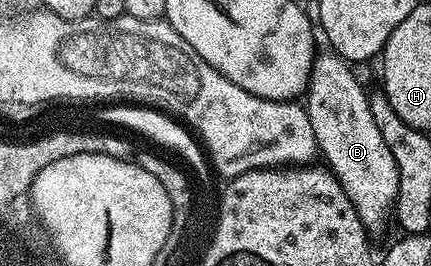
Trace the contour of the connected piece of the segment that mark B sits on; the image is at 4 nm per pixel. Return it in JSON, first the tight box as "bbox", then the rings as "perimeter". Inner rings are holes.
{"bbox":[306,49,398,233],"perimeter":[[[324,49],[322,53],[320,51],[312,60],[306,106],[319,154],[322,159],[324,155],[325,161],[328,162],[325,163],[327,168],[342,185],[346,197],[350,197],[350,205],[354,205],[364,228],[375,233],[380,223],[390,219],[390,212],[393,210],[398,193],[398,165],[394,165],[394,153],[390,153],[390,148],[386,146],[386,140],[382,138],[382,132],[374,121],[374,113],[370,113],[369,92],[364,92],[363,85],[356,80],[356,75],[351,70],[355,71],[348,60],[337,55],[335,51],[331,49]]]}

